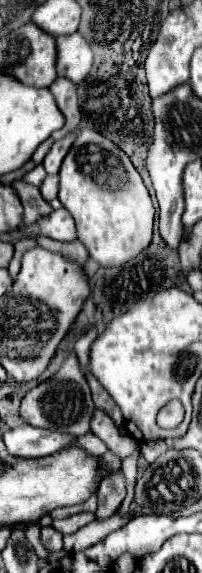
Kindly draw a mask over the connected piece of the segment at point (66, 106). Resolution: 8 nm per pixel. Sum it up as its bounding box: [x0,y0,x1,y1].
[49,78,81,140]

